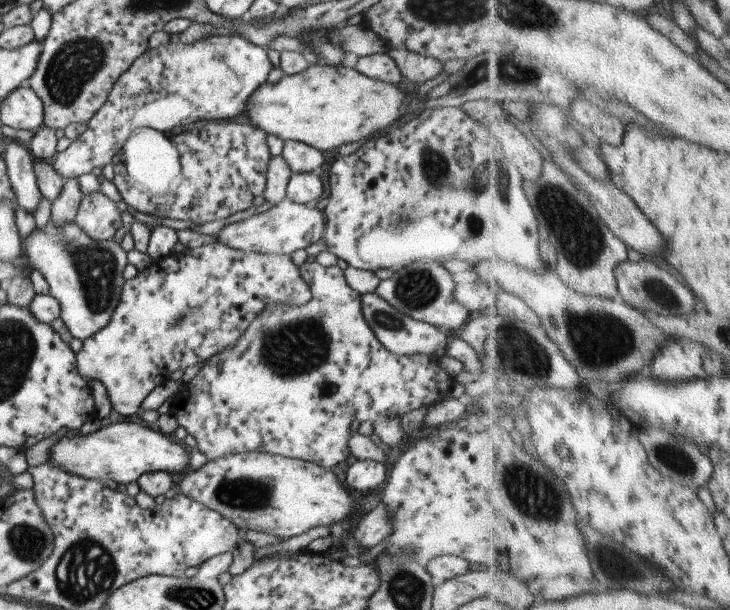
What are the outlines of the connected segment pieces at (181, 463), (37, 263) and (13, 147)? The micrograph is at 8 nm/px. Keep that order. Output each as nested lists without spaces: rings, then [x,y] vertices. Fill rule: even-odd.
[[[120,422],[108,424],[87,435],[76,435],[69,437],[64,435],[54,446],[50,448],[49,464],[54,467],[61,468],[66,474],[85,479],[106,482],[107,480],[115,480],[118,484],[128,484],[138,480],[144,473],[163,470],[169,472],[172,476],[174,472],[185,473],[190,467],[188,464],[188,453],[177,441],[172,442],[169,437],[164,436],[160,431],[156,432],[152,426],[142,424],[132,424],[132,422]]]
[[[51,220],[42,227],[35,229],[22,242],[21,248],[27,259],[29,268],[38,270],[50,287],[50,295],[60,303],[60,318],[71,332],[73,337],[84,340],[102,330],[111,319],[114,309],[120,302],[123,284],[122,272],[128,264],[126,252],[114,239],[107,241],[94,240],[76,220],[65,224],[63,227],[55,227]]]
[[[12,140],[5,149],[5,161],[17,196],[16,204],[26,207],[33,214],[41,196],[33,171],[33,154],[27,144]]]

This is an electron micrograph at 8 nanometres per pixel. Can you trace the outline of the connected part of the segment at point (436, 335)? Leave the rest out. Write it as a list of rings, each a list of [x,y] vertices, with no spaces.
[[[375,292],[361,295],[361,303],[365,322],[368,323],[376,338],[386,350],[399,355],[420,353],[433,358],[439,358],[445,354],[451,335],[444,332],[441,328],[424,321],[417,321],[398,312]]]

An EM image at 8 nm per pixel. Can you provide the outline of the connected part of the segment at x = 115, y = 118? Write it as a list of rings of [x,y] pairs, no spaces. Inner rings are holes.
[[[212,34],[205,40],[190,44],[168,41],[166,45],[147,49],[132,66],[114,83],[108,100],[102,108],[87,122],[86,129],[68,148],[57,153],[52,159],[53,167],[67,178],[91,173],[94,168],[103,168],[112,162],[116,154],[121,153],[126,139],[141,128],[150,127],[169,134],[176,126],[188,126],[196,120],[232,120],[245,114],[248,97],[251,97],[262,83],[266,82],[268,72],[275,60],[268,57],[267,48],[252,44],[238,35]]]

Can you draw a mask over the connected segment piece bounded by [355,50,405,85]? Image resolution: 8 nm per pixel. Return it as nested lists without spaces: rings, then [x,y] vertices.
[[[387,50],[380,54],[359,58],[355,69],[367,77],[385,83],[392,83],[394,85],[405,83],[403,74]]]

